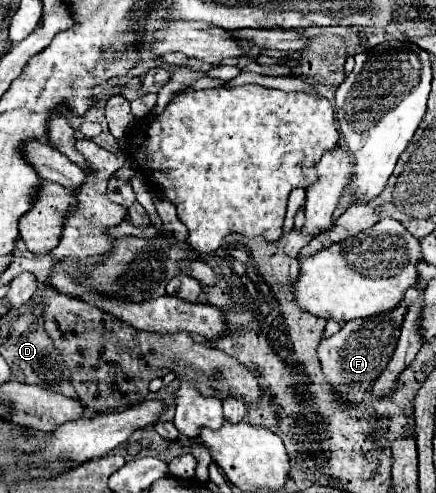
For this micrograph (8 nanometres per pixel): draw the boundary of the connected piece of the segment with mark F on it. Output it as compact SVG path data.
M401 304L397 312L387 312L365 320L351 320L351 324L343 324L343 328L337 334L321 342L317 358L321 362L325 380L331 384L335 396L339 396L337 400L351 406L359 406L363 402L365 392L371 390L373 382L381 376L381 372L385 370L387 362L395 352L403 316L405 316L405 304Z

